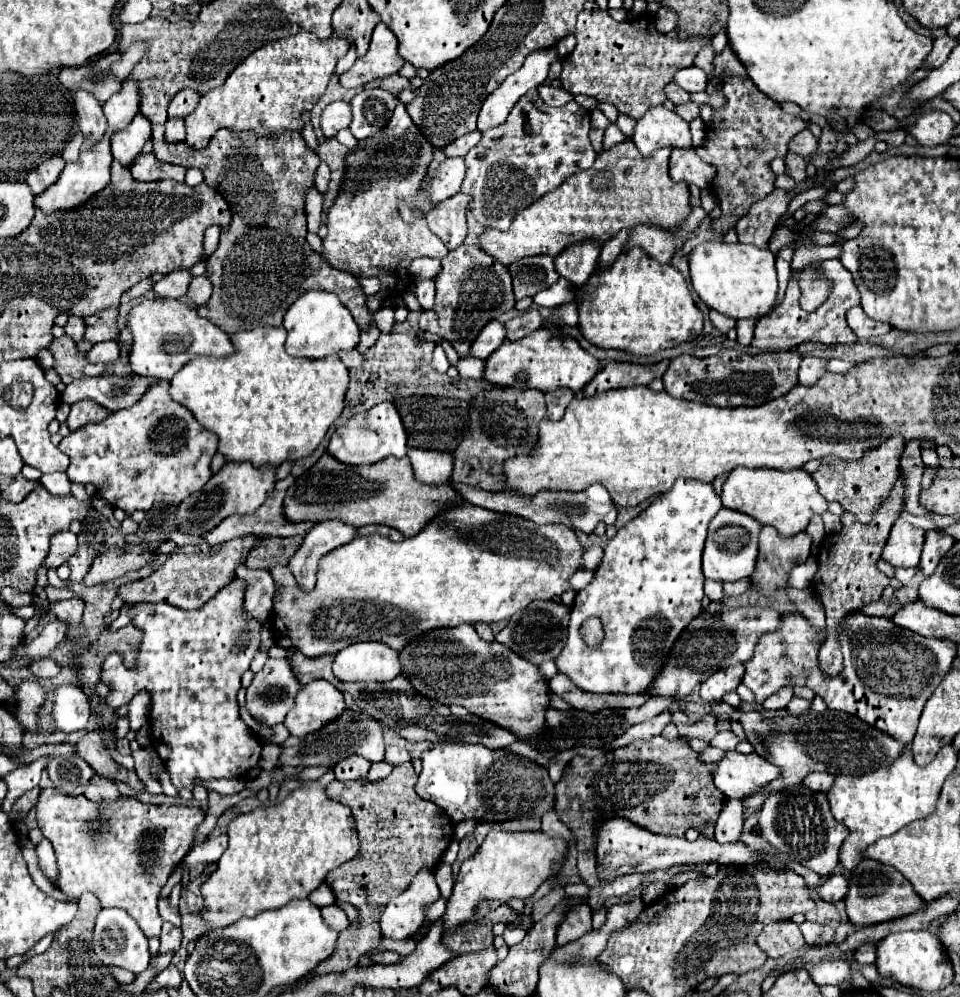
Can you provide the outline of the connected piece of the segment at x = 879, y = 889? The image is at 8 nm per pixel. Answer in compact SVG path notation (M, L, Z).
M864 859L850 873L848 895L846 895L844 903L846 903L846 913L848 913L850 923L858 929L878 925L878 923L884 923L888 919L898 919L898 917L916 913L916 911L926 907L924 899L912 889L912 885L908 881L904 881L904 877L894 867L882 865L882 863L872 861L872 859Z

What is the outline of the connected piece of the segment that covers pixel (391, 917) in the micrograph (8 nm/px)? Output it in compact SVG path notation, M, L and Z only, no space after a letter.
M422 869L408 889L386 905L380 917L382 937L392 941L406 941L414 937L426 919L426 907L438 897L440 891L434 881L434 873L430 869Z

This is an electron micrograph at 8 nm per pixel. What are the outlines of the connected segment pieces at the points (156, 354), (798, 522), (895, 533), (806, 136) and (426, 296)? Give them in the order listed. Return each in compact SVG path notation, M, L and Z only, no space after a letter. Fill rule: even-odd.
M150 297L142 303L134 305L128 313L126 327L132 333L132 351L130 351L130 365L136 375L144 377L162 377L172 379L178 369L188 363L194 355L214 355L226 357L234 353L230 337L212 325L208 319L200 317L196 309L188 307L178 299L164 299L164 297Z
M738 467L722 487L722 505L754 517L762 525L774 525L782 537L792 537L804 531L814 513L824 513L828 509L828 501L818 493L812 475L804 469L776 471Z
M898 519L892 525L890 537L884 545L882 559L888 561L892 567L918 567L922 545L924 545L924 531Z
M804 129L804 131L796 133L796 137L790 141L788 149L794 153L800 153L804 157L810 157L818 149L818 137L814 137L810 129Z
M434 279L416 283L416 299L422 305L422 309L432 309L434 305Z

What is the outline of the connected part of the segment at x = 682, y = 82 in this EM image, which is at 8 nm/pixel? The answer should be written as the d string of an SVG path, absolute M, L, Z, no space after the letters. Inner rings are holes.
M686 67L680 69L680 73L674 75L674 81L688 93L696 93L696 91L706 91L708 85L708 77L704 75L702 69L698 67Z

